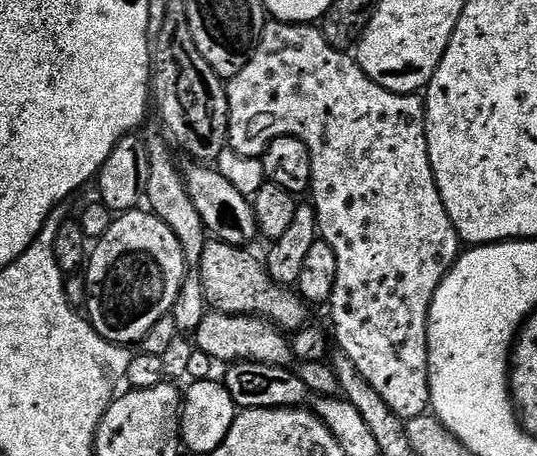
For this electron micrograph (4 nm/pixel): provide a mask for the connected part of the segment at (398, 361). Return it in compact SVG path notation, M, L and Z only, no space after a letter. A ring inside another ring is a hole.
M267 21L258 41L258 46L251 54L248 64L240 68L236 77L229 79L226 87L228 108L230 109L229 149L241 157L259 158L266 151L266 146L277 138L298 138L308 148L312 160L312 180L310 190L318 190L316 205L317 233L321 241L326 242L336 252L336 284L328 303L330 322L334 325L334 338L338 341L337 349L346 354L348 360L359 370L360 375L376 390L381 400L403 420L409 420L430 410L430 377L428 376L428 312L436 288L440 288L442 277L458 259L460 239L448 212L444 200L438 191L438 185L432 172L428 156L426 139L426 103L418 94L394 94L380 88L359 68L357 61L349 53L332 48L324 40L321 29L314 24L295 24L293 22Z

